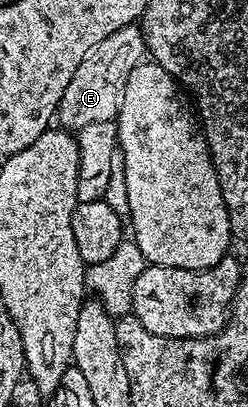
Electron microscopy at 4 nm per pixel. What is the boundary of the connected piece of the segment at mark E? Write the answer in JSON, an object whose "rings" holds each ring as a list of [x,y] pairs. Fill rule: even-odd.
{"rings":[[[131,25],[124,29],[116,29],[100,45],[92,45],[72,73],[72,81],[68,81],[68,89],[64,89],[64,97],[60,97],[60,105],[56,116],[59,128],[76,133],[84,125],[92,125],[92,121],[115,121],[124,97],[124,85],[128,85],[128,77],[136,65],[140,65],[147,58],[146,36],[142,28]]]}

